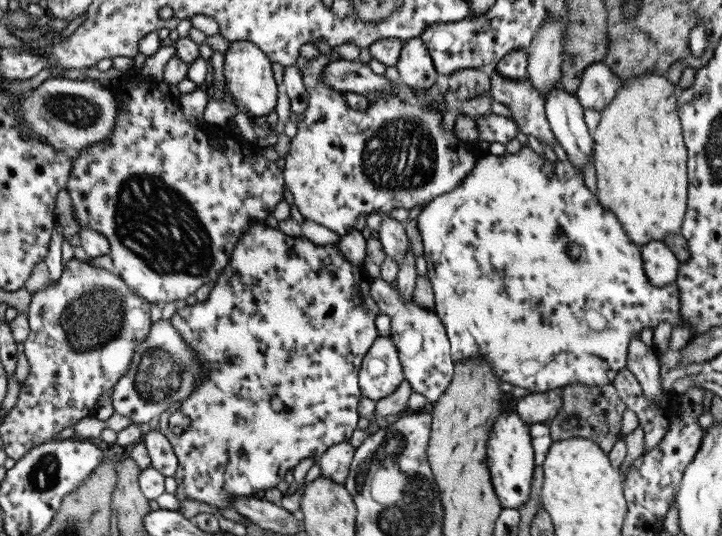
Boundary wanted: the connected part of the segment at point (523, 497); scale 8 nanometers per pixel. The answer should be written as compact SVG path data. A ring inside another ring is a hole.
M505 411L494 422L490 439L487 440L488 471L494 492L503 508L520 508L530 500L536 465L529 428L530 426L522 422L516 412Z

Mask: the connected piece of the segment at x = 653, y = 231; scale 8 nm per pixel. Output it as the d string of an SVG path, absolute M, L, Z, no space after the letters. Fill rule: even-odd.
M642 74L623 81L622 88L602 110L600 122L591 134L594 139L597 198L606 210L614 212L630 240L640 248L652 240L664 241L666 234L680 233L686 214L687 148L678 116L675 87L665 75L660 74Z

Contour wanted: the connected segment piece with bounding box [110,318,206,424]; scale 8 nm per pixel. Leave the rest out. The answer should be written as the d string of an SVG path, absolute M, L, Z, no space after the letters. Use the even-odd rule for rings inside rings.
M159 318L152 323L148 337L138 344L126 373L114 384L110 397L113 410L138 424L150 422L152 418L169 410L173 404L186 401L204 380L204 376L206 369L196 357L196 351L174 329L170 319Z

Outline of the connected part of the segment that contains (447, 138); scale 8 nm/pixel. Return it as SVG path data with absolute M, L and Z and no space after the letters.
M320 54L309 62L309 66L301 70L304 86L308 90L308 106L300 130L291 139L283 169L285 186L306 220L322 224L338 236L344 236L354 230L358 216L374 212L384 215L394 208L410 211L413 206L422 206L423 209L438 196L462 184L466 174L474 170L479 151L471 140L459 139L453 130L444 130L443 114L428 107L428 104L434 106L436 102L442 104L442 86L434 83L429 89L420 89L397 81L396 94L378 97L377 101L370 102L370 108L366 110L354 110L346 104L343 93L332 90L322 82L322 71L331 62L330 58Z

